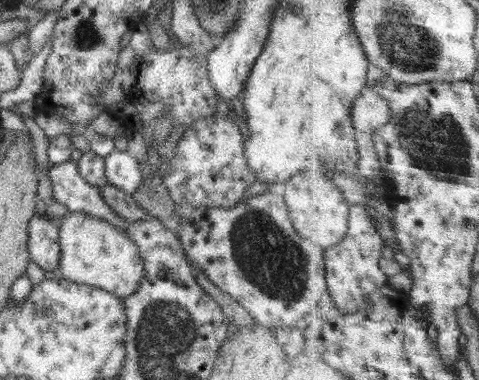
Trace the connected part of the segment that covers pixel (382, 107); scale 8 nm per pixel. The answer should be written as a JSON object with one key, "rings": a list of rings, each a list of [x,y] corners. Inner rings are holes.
{"rings":[[[367,88],[363,97],[354,105],[353,119],[357,130],[375,134],[376,131],[391,123],[393,110],[378,91]]]}

